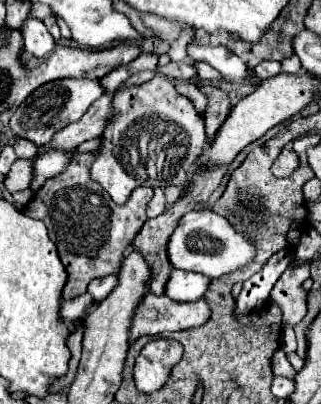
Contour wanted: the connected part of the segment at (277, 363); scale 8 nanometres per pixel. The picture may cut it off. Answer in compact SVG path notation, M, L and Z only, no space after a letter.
M277 349L277 353L273 355L273 373L275 375L285 375L289 379L295 377L295 369L289 365L289 361L285 359L283 349Z

